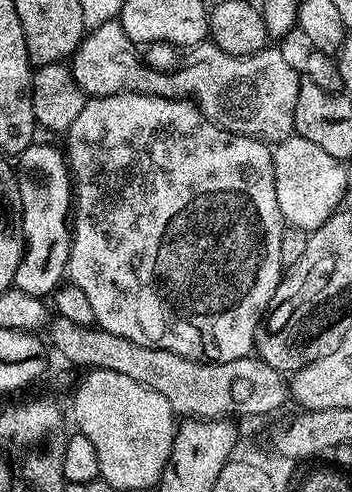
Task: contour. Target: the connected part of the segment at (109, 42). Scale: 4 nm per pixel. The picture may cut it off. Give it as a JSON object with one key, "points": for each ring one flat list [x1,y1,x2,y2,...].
{"points":[[120,21,104,22,90,29,71,59,73,80,89,96,107,94,153,94,156,98,180,96,192,100,208,122,232,134,246,134,276,144,293,134,295,100,303,78,277,50,266,48,251,56,231,56,212,44,192,51,193,62,174,74,148,70,130,45]]}

